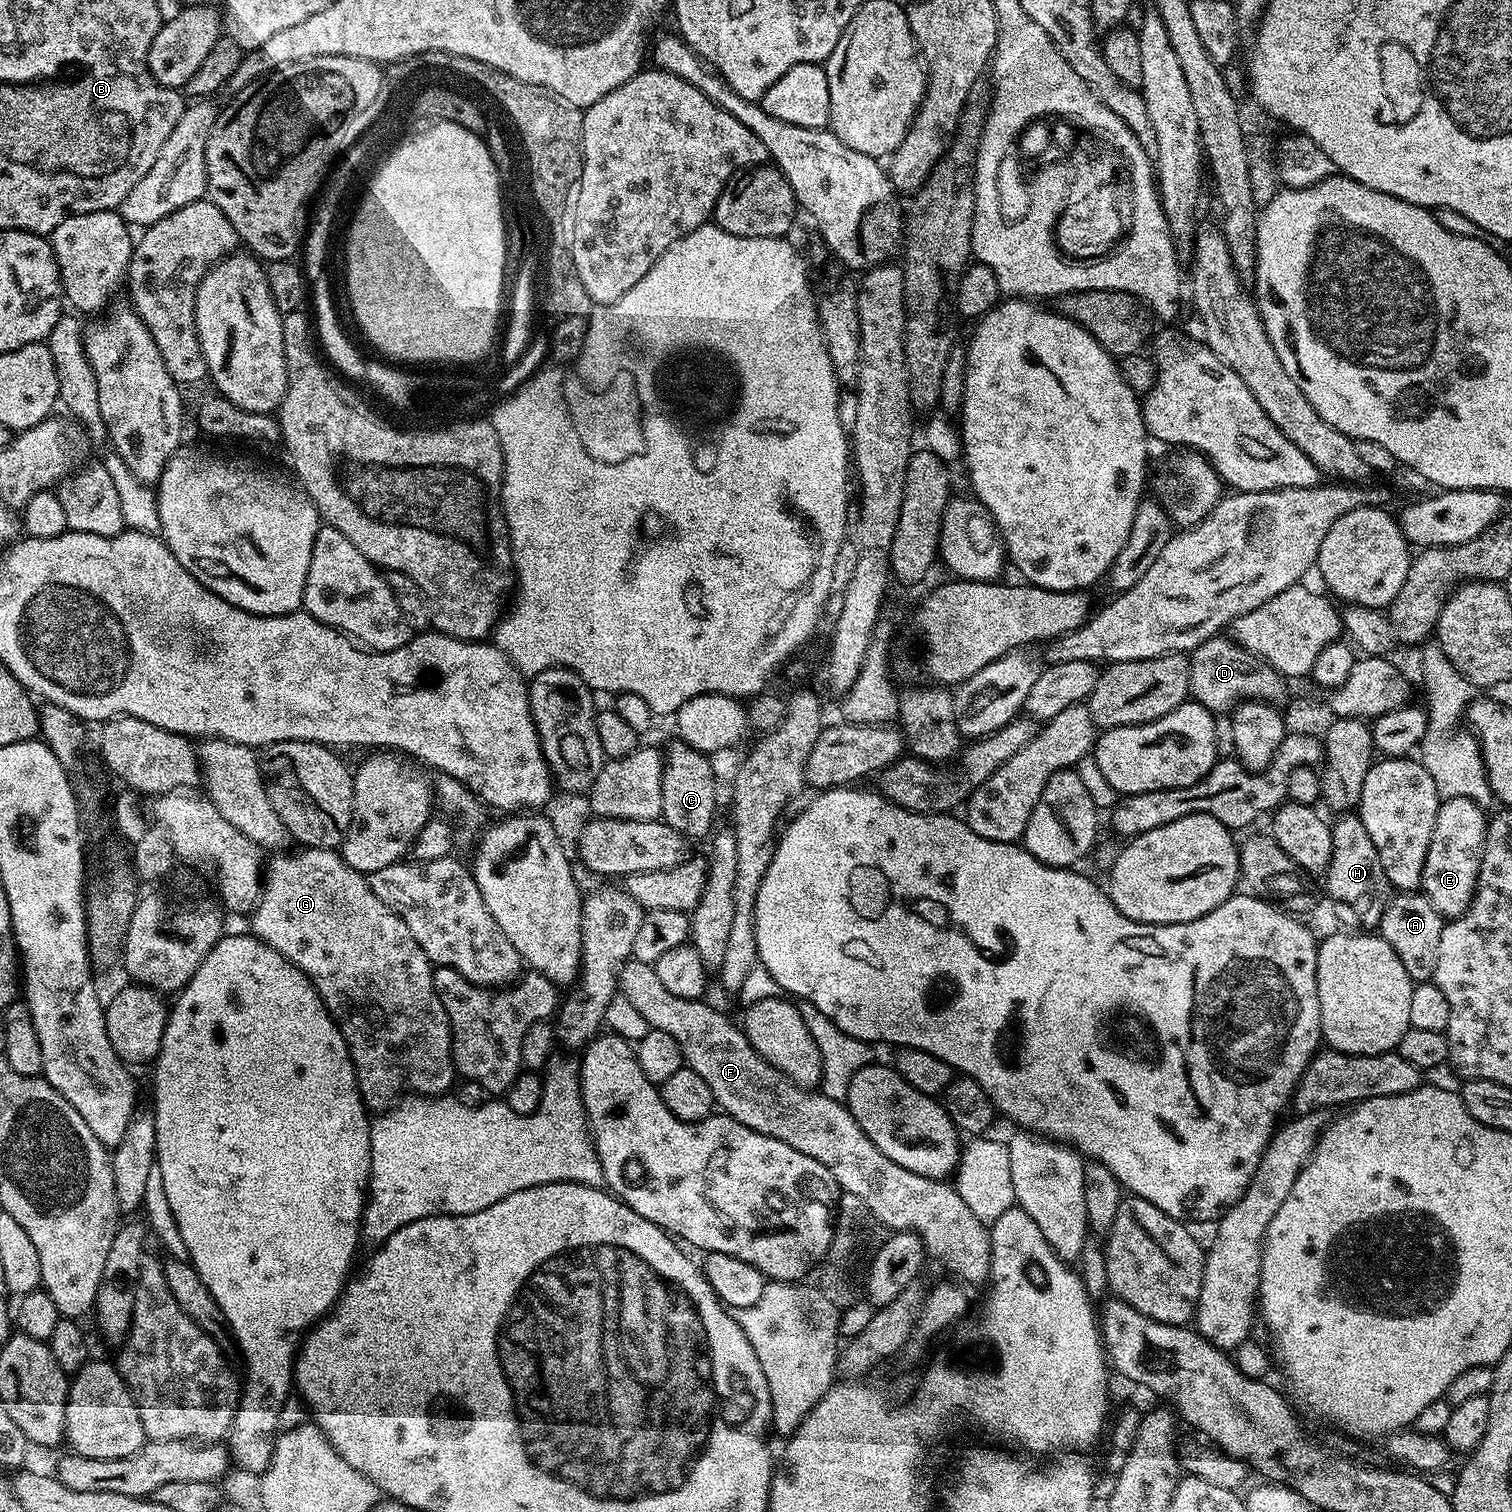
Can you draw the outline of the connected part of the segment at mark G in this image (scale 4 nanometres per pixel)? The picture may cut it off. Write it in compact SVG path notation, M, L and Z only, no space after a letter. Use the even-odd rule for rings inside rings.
M301 847L300 852L285 851L283 854L272 854L267 857L266 871L262 876L262 887L260 889L260 899L256 902L256 907L250 913L252 919L251 935L257 936L266 946L278 950L299 970L305 972L308 981L315 986L316 993L322 998L322 1002L328 1007L329 1014L332 1015L333 1022L338 1026L342 1038L348 1043L348 1053L352 1059L352 1065L356 1071L356 1085L360 1087L360 1095L364 1097L364 1107L373 1113L380 1114L393 1107L394 1102L399 1101L405 1094L413 1096L443 1096L449 1091L452 1079L457 1079L458 1073L452 1065L452 1027L448 1021L446 1010L434 990L432 974L434 965L428 956L414 942L414 934L410 934L410 926L370 890L368 878L365 873L351 869L343 860L339 851L330 848L309 848Z

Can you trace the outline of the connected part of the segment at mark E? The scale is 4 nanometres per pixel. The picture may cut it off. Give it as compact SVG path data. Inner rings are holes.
M1450 798L1441 803L1430 838L1430 850L1426 850L1426 866L1420 883L1422 895L1440 916L1455 918L1470 906L1476 893L1488 821L1485 809L1468 798Z

